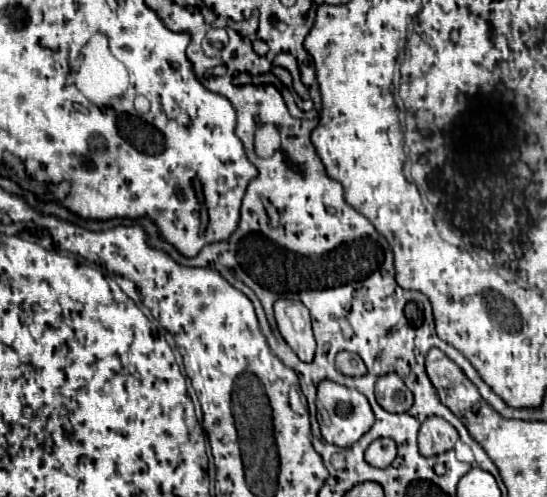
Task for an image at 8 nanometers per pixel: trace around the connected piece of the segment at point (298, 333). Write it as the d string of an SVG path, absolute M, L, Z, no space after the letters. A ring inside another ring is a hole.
M278 300L274 304L274 314L278 330L288 342L288 346L298 354L300 360L310 362L314 356L316 342L310 328L308 308L296 300Z

